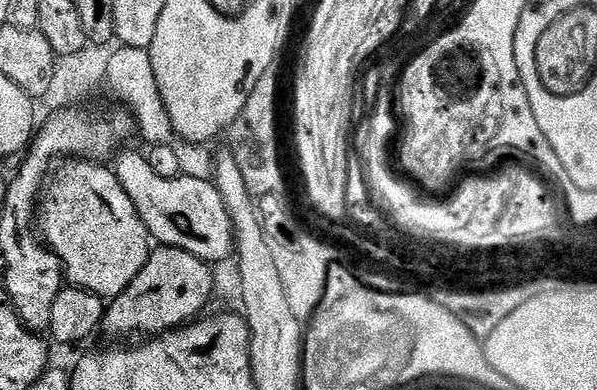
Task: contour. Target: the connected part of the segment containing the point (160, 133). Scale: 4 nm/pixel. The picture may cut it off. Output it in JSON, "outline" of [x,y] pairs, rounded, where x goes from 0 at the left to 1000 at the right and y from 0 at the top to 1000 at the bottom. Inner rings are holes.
{"outline":[[[204,115],[196,126],[181,167],[173,213],[189,251],[204,262],[208,279],[219,295],[228,341],[250,374],[290,374],[298,362],[290,336],[286,297],[280,292],[280,267],[273,267],[273,246],[266,236],[266,215],[260,215],[260,174],[253,174],[253,144],[248,126],[235,128]]]}

